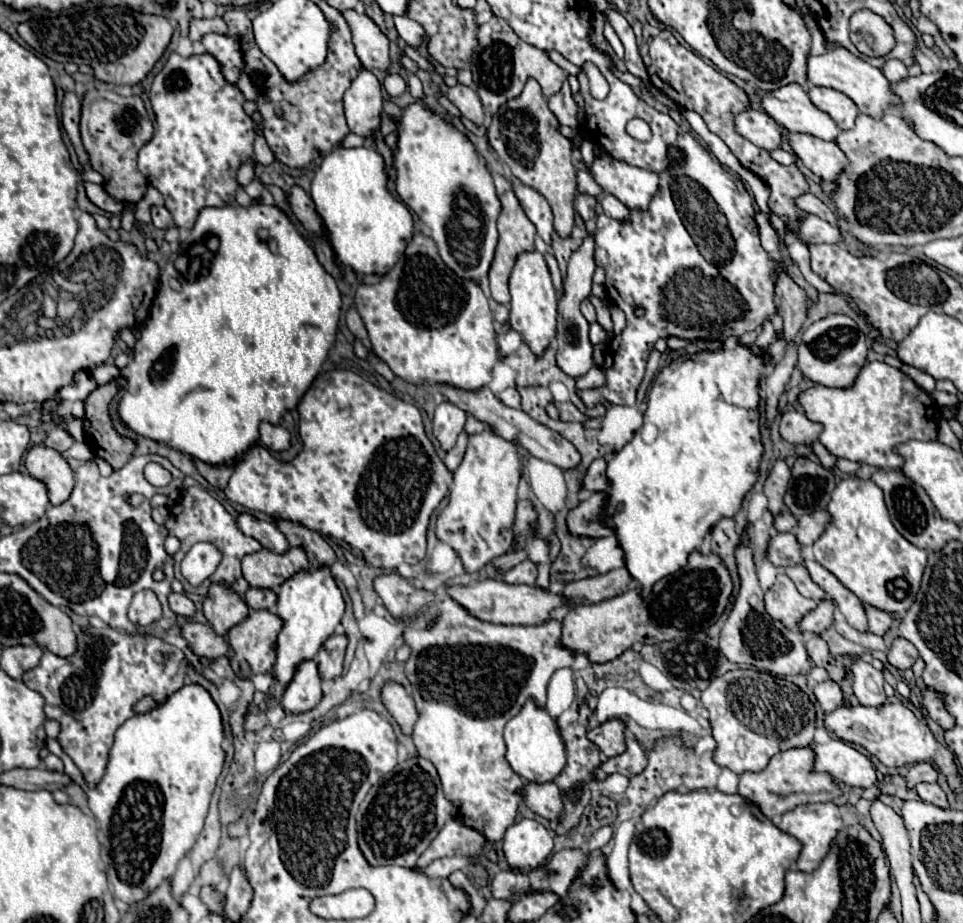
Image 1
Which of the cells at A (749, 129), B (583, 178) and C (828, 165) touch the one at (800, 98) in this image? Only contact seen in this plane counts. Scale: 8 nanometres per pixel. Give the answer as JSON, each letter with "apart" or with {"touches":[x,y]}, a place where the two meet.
{"A":{"touches":[773,119]},"B":"apart","C":{"touches":[811,135]}}

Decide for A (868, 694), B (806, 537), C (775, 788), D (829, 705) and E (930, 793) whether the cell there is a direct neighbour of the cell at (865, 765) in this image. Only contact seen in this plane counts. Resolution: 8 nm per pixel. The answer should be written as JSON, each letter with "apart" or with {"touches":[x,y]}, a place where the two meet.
{"A":"apart","B":"apart","C":{"touches":[817,771]},"D":"apart","E":"apart"}

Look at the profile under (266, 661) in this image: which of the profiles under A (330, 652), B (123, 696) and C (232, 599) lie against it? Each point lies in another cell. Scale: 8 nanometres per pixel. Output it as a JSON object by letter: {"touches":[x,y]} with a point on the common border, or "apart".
{"A":"apart","B":"apart","C":{"touches":[238,622]}}

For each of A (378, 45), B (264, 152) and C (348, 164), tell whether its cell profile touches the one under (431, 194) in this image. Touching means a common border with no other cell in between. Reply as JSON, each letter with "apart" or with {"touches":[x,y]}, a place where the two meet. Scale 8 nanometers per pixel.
{"A":"apart","B":"apart","C":{"touches":[405,204]}}

